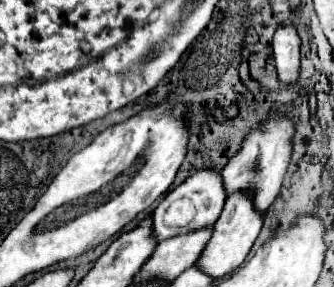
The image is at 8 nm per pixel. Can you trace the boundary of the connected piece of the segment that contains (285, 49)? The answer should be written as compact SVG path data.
M290 23L278 25L272 41L274 49L274 59L276 59L276 69L278 69L278 79L284 81L286 85L298 79L298 69L300 69L300 37Z

